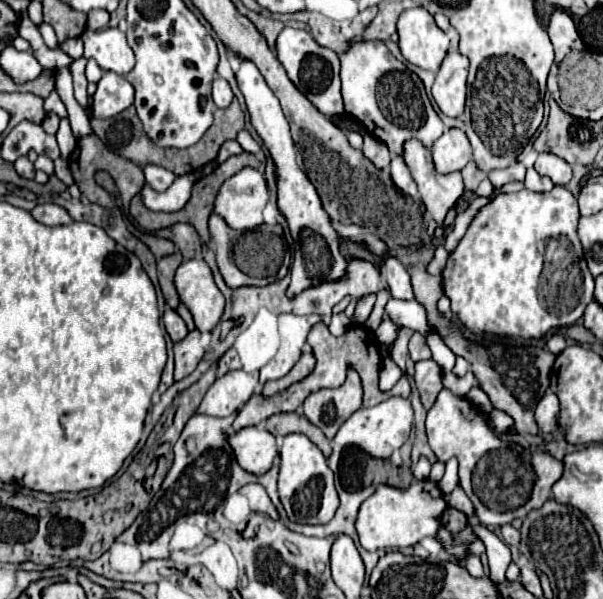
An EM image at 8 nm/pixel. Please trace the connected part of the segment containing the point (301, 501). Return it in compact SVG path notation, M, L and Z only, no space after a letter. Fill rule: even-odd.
M291 433L285 437L279 455L279 499L285 507L287 517L293 523L301 525L319 525L331 521L339 507L339 497L333 485L333 471L327 467L327 461L319 447L313 445L305 435Z

